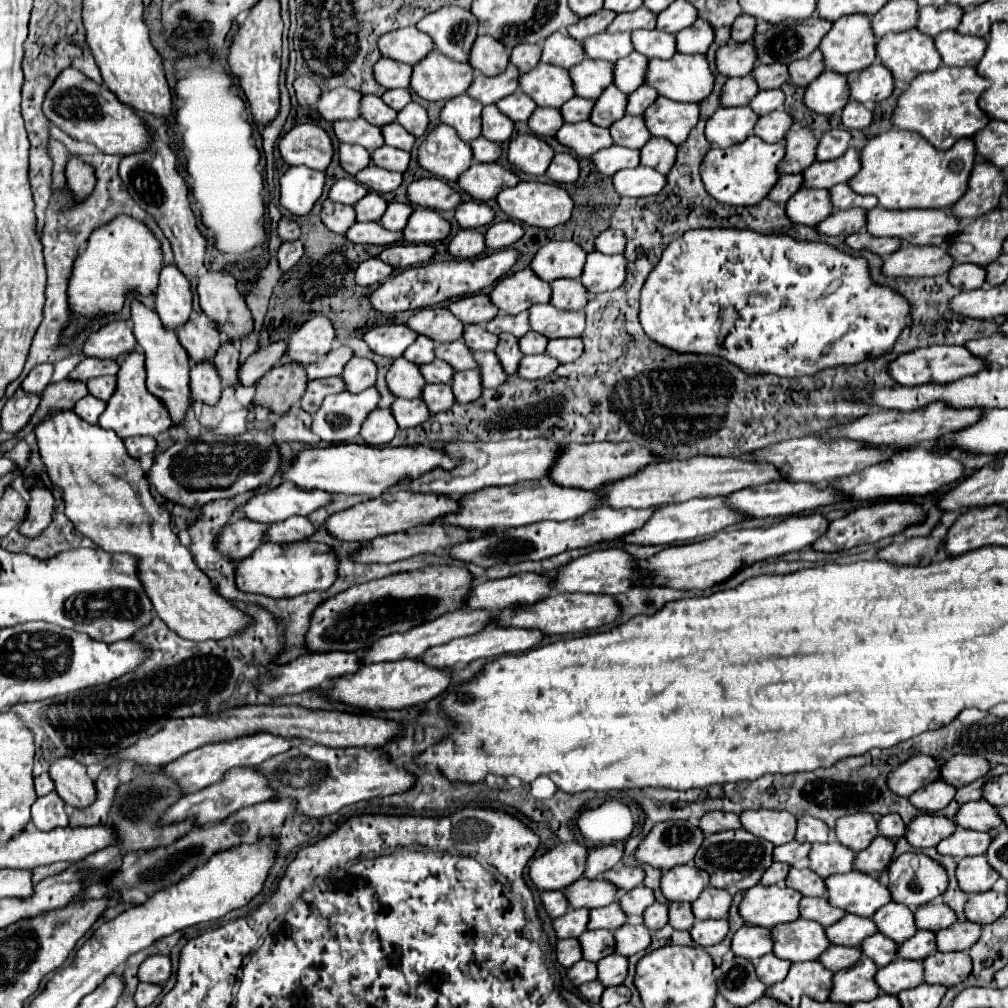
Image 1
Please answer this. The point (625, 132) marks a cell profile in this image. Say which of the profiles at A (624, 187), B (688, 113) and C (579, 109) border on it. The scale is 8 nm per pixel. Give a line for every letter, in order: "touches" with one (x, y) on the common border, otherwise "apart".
A: apart
B: touches (646, 126)
C: apart

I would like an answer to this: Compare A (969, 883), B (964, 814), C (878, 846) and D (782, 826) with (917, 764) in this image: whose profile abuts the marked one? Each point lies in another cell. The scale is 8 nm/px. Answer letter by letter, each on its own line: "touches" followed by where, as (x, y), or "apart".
A: apart
B: apart
C: apart
D: apart

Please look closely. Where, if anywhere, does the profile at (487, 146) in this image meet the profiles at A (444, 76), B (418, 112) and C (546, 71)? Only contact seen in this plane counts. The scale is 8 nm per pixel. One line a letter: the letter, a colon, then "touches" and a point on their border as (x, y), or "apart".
A: apart
B: apart
C: apart

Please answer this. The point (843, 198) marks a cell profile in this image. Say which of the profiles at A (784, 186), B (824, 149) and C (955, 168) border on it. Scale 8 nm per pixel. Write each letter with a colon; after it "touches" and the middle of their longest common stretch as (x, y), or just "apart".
A: apart
B: apart
C: touches (863, 194)

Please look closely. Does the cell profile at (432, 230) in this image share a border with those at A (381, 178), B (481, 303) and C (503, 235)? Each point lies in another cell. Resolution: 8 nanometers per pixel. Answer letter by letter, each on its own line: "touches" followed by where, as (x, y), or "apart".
A: apart
B: apart
C: apart

